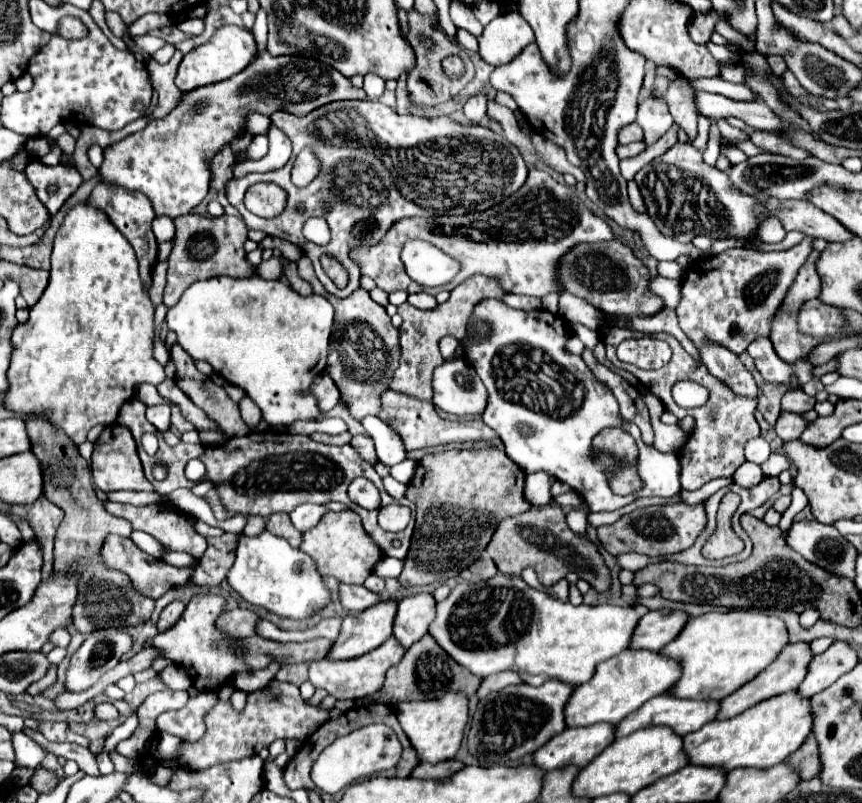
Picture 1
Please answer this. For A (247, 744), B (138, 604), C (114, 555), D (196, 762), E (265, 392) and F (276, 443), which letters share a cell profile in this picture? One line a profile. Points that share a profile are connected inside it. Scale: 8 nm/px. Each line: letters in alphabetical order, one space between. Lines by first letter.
A D
B
C
E
F

